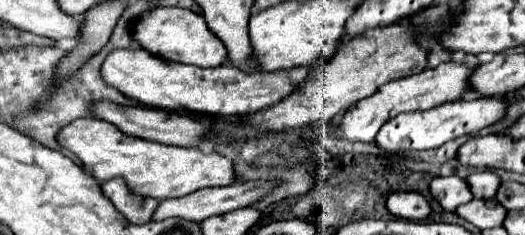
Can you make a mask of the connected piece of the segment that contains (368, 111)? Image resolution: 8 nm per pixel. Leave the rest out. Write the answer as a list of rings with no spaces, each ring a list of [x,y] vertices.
[[[467,55],[465,63],[447,61],[435,69],[425,69],[419,75],[409,75],[405,79],[385,83],[385,87],[379,87],[371,97],[361,99],[355,107],[351,107],[345,113],[343,123],[335,135],[339,139],[349,139],[349,141],[373,141],[375,135],[379,133],[379,129],[389,119],[393,119],[395,115],[399,115],[403,111],[425,111],[429,107],[437,107],[447,101],[463,99],[463,95],[473,91],[473,87],[469,87],[469,71],[473,71],[473,67],[477,67],[477,63],[479,63],[479,59],[475,55]]]

